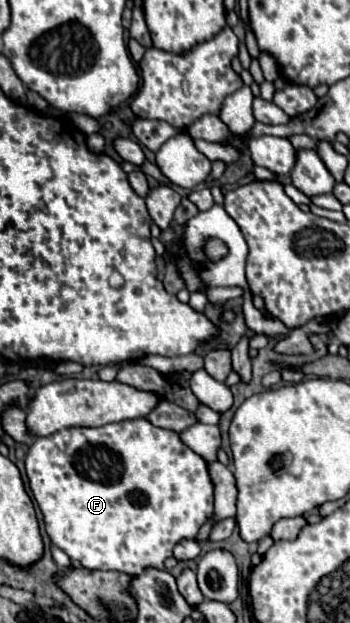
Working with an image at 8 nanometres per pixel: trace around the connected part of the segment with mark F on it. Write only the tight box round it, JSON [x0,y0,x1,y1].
[26,418,214,576]

